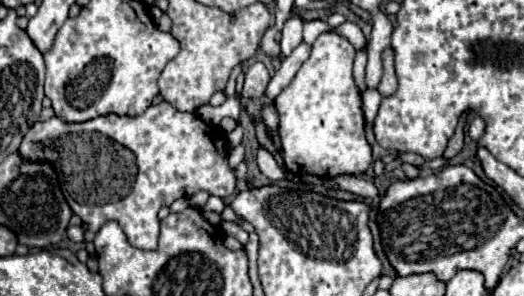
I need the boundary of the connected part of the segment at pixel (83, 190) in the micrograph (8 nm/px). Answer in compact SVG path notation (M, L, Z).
M162 102L158 106L150 106L140 116L108 114L82 124L68 124L54 116L46 122L36 122L24 136L18 152L22 158L30 158L34 162L50 162L62 172L66 190L72 194L68 204L92 232L98 232L106 222L114 220L122 226L132 246L154 250L158 244L158 210L162 206L170 206L174 200L184 196L190 198L200 190L220 198L234 192L236 174L228 166L226 148L226 134L222 134L222 130L206 124L198 114L180 112L168 102Z

